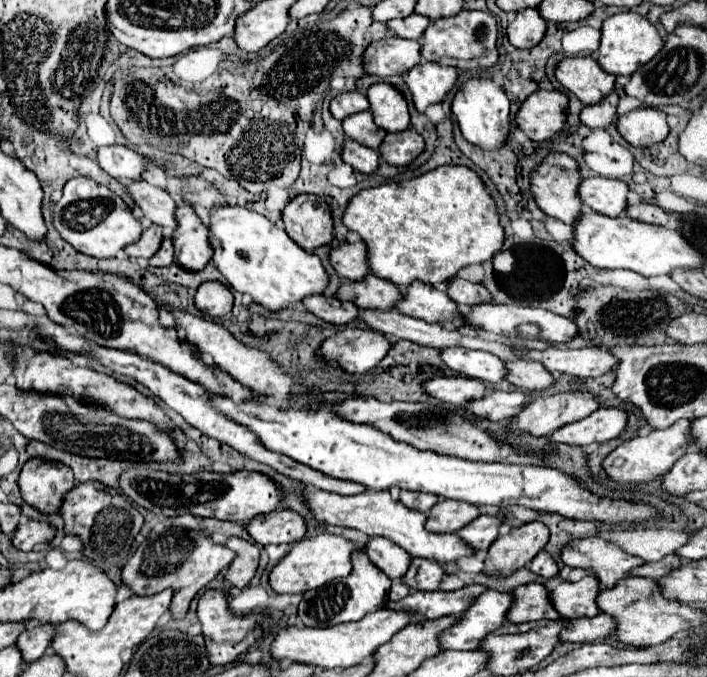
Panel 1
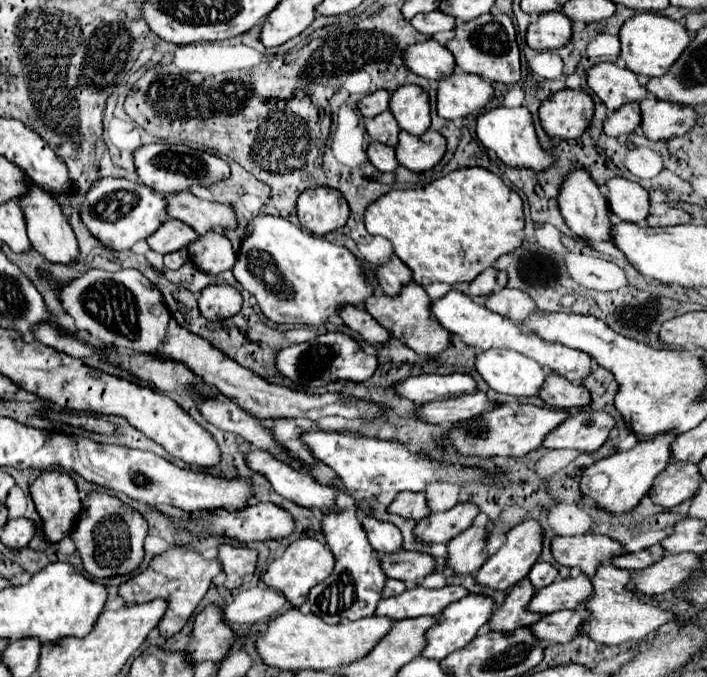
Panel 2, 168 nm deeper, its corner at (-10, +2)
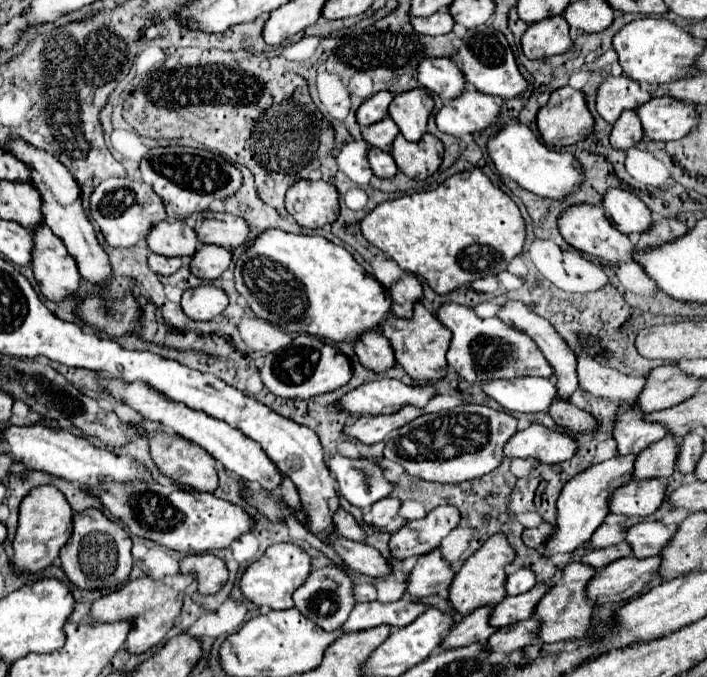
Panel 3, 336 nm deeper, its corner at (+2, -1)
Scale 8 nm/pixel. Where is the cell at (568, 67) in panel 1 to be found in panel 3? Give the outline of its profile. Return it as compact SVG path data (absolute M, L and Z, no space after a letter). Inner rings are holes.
M608 76L596 90L596 110L606 122L616 122L622 110L636 110L652 96L626 76Z

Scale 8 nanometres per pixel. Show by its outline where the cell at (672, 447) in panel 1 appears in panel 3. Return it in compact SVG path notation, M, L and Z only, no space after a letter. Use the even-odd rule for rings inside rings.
M636 454L616 456L616 458L610 458L606 462L594 464L590 468L578 472L574 478L570 478L564 484L562 494L558 498L556 532L546 542L544 556L552 556L552 554L558 554L558 552L574 552L578 546L582 546L584 542L588 542L592 538L596 528L604 522L604 518L610 512L608 500L610 500L612 492L618 490L620 486L628 484L634 478L634 462L636 462Z

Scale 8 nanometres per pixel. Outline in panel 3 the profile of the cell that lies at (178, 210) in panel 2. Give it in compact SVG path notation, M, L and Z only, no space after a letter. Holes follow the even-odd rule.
M208 210L200 212L194 222L194 230L202 244L216 244L228 250L248 242L248 226L244 218L234 214L212 214Z

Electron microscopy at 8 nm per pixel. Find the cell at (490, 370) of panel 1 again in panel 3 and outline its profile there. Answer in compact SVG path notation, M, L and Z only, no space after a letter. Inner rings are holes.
M532 376L486 380L482 390L510 412L546 412L556 398L556 388L548 378Z

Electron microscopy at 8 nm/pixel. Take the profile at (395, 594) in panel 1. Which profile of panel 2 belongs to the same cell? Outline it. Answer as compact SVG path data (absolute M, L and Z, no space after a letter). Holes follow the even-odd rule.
M388 579L384 583L384 589L382 589L382 597L392 597L392 595L400 595L404 591L404 583L402 581L394 581L394 579Z

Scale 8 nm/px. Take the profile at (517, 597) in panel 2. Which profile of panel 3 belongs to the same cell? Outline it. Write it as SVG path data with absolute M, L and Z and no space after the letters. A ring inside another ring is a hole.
M482 606L476 608L472 614L468 614L460 624L456 624L448 638L444 638L444 648L456 648L456 646L468 646L472 642L486 642L498 628L490 626L490 614L494 606Z

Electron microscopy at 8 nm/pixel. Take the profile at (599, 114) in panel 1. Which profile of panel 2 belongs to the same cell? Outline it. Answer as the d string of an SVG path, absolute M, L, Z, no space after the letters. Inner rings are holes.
M628 103L624 107L620 107L616 113L612 113L606 123L604 123L604 131L610 137L618 137L618 135L630 135L640 127L640 107L638 103Z

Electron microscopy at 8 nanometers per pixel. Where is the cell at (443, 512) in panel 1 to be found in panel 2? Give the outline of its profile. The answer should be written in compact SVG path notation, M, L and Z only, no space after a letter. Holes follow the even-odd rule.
M458 503L448 511L432 513L416 523L414 537L418 543L448 543L458 533L466 531L474 517L478 515L478 507L474 503Z

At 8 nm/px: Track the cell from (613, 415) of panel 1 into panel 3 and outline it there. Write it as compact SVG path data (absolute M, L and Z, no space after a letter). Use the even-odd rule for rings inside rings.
M530 424L526 430L520 430L508 440L506 456L512 458L536 458L546 464L566 462L578 450L578 442L556 430L550 430L542 424Z

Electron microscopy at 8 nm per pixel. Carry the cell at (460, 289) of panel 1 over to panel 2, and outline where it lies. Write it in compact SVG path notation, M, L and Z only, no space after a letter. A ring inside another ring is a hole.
M508 287L498 293L492 293L486 301L486 307L518 323L524 323L536 311L536 303L530 299L528 293L518 289L508 289Z

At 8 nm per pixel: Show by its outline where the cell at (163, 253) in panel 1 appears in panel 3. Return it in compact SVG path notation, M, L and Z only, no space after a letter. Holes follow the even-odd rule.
M150 254L148 256L148 266L156 274L170 276L170 274L174 274L182 266L182 262L180 262L180 258L168 258L168 256L160 256L160 254Z

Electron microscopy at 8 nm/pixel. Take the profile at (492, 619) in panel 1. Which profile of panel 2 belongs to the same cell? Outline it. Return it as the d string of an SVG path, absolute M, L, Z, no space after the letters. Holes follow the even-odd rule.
M466 595L464 599L448 605L442 613L440 613L440 619L436 625L432 625L428 631L426 631L426 647L424 651L420 653L422 657L426 659L444 659L446 655L466 647L474 637L476 637L476 631L480 627L484 627L492 615L492 611L496 609L494 601L490 597L484 597L484 595Z

